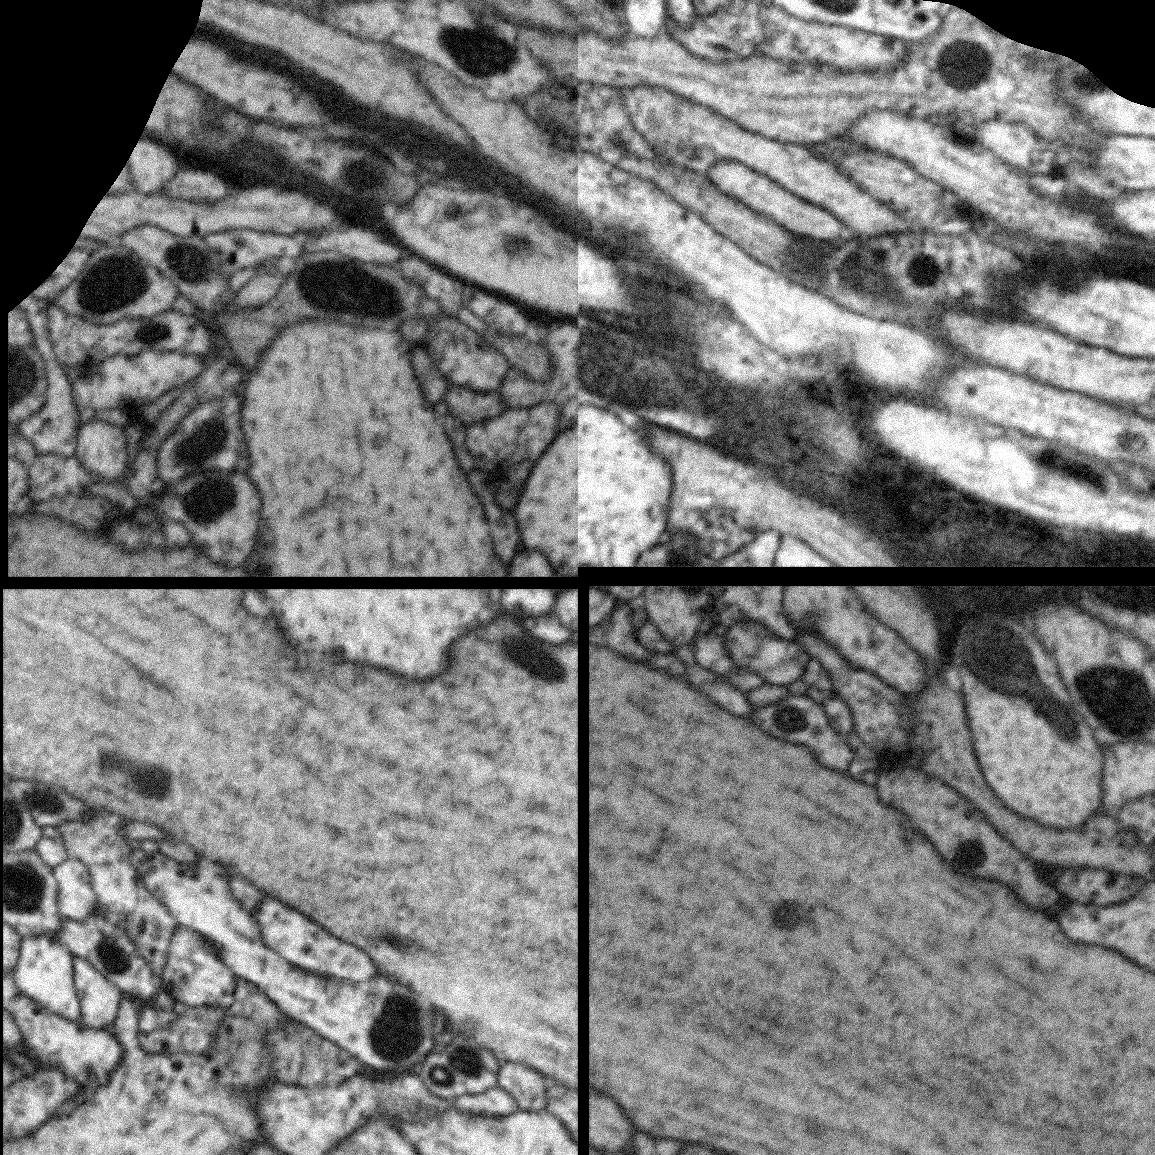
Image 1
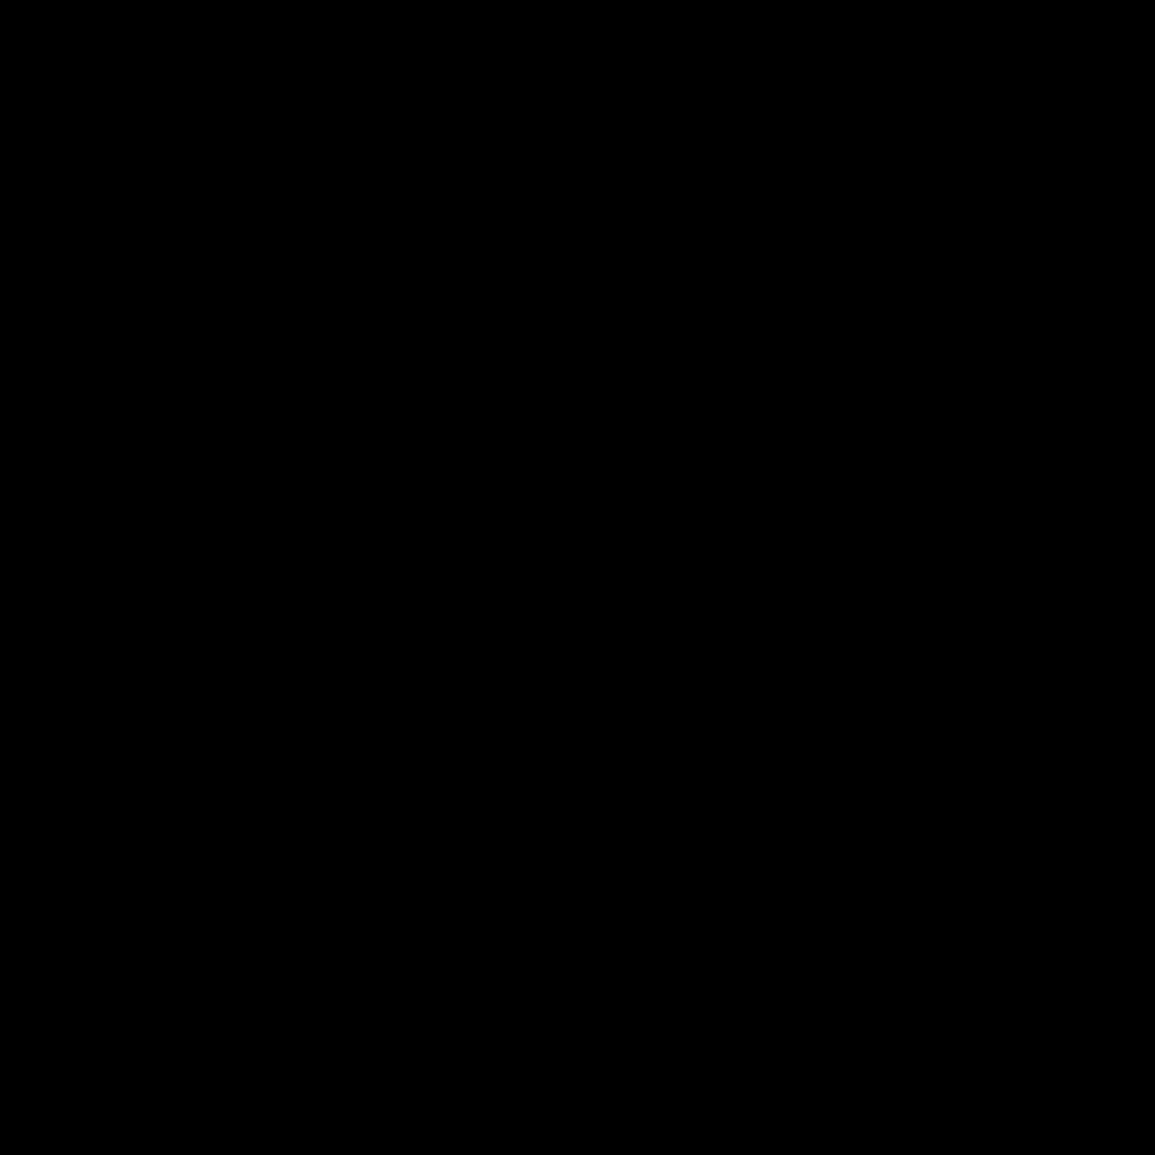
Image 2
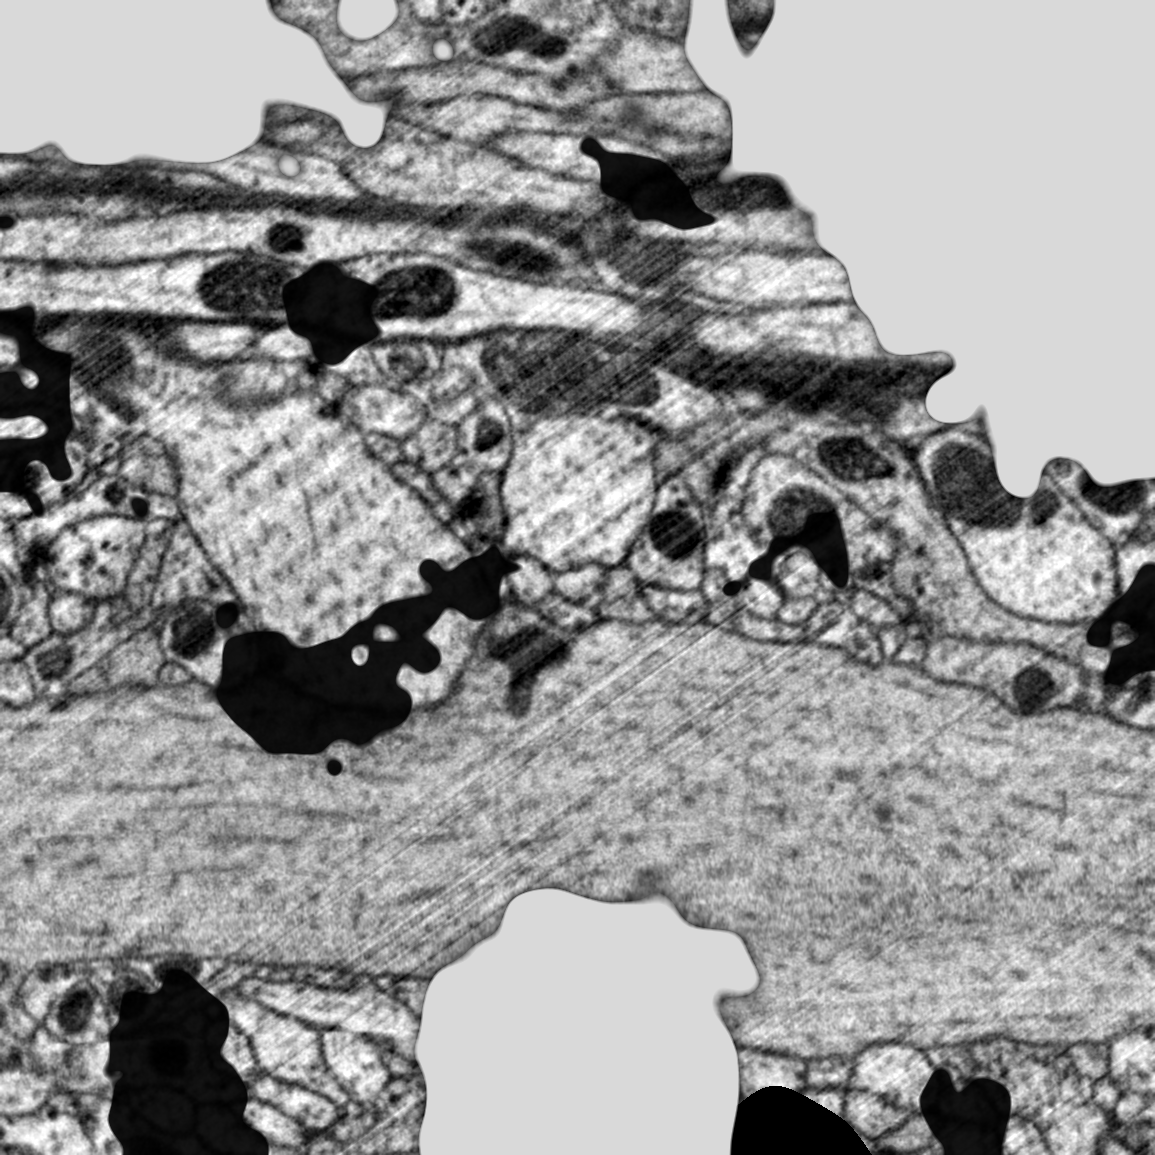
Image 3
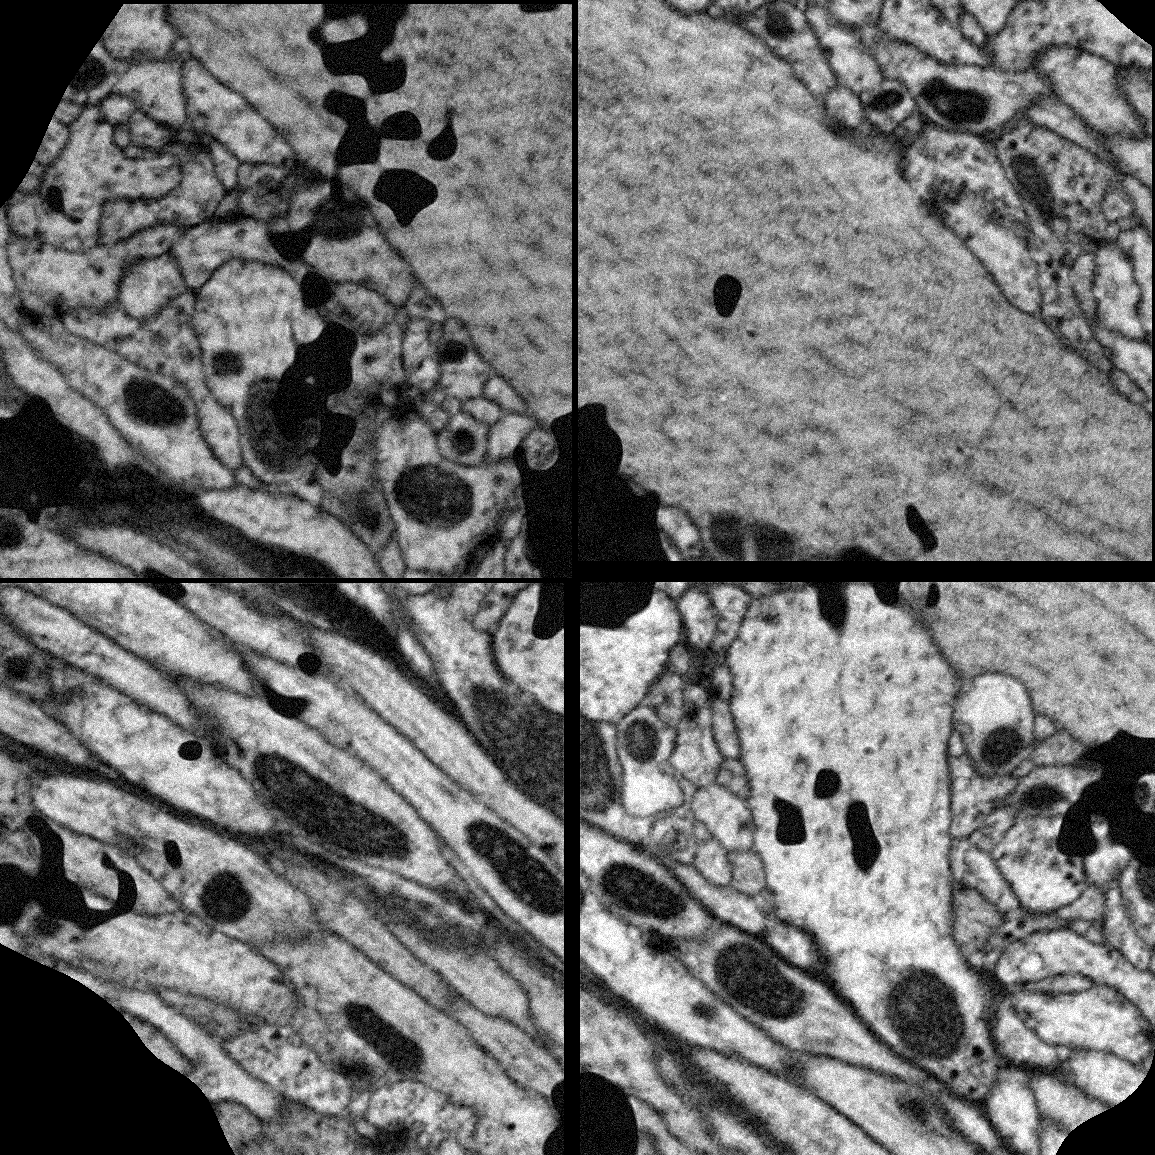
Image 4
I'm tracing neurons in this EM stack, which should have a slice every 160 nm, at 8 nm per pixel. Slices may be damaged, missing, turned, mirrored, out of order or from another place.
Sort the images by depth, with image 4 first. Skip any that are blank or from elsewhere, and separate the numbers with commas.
4, 3, 1

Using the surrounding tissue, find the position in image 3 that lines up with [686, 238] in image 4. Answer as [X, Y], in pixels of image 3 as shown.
[727, 848]

